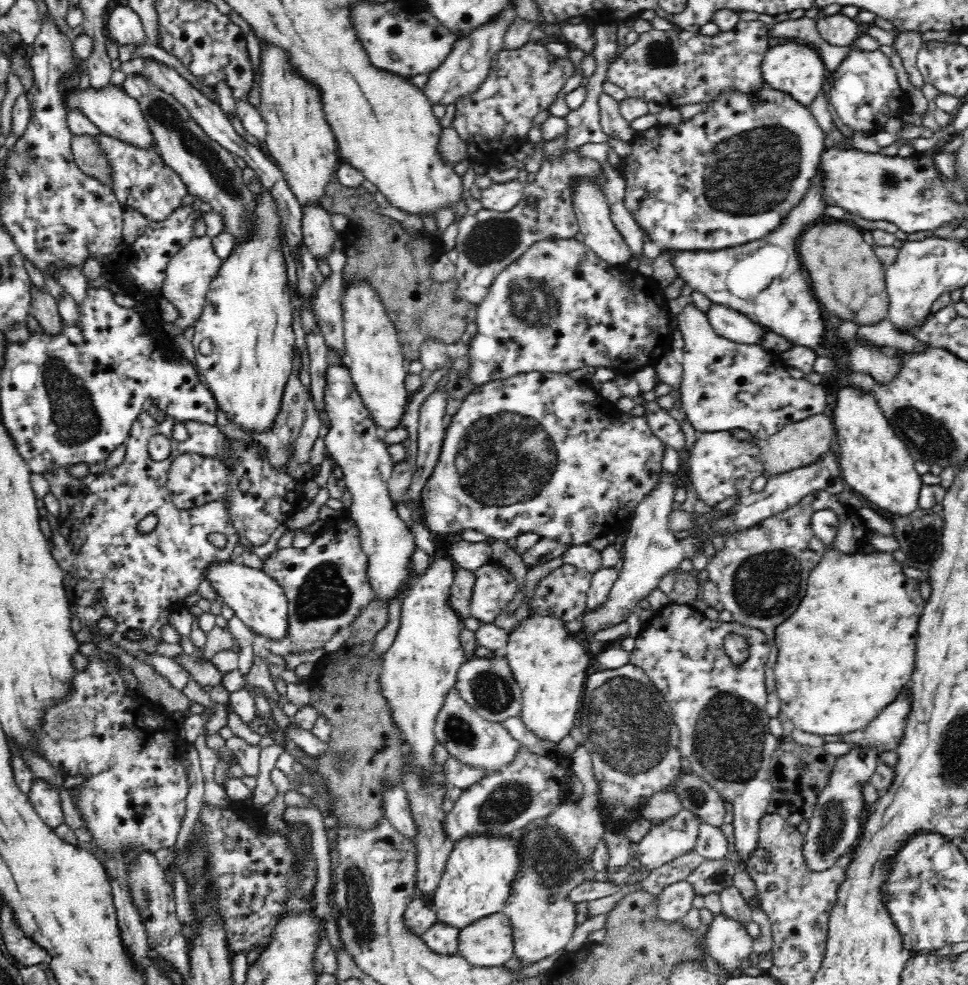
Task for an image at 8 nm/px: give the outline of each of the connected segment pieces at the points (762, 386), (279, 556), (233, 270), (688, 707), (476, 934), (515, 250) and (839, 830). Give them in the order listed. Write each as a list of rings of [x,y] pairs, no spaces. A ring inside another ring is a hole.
[[[690,302],[678,317],[678,329],[684,335],[685,346],[680,353],[683,364],[681,384],[681,403],[687,420],[696,432],[714,432],[716,430],[734,430],[742,428],[754,439],[767,439],[776,434],[783,426],[798,422],[810,415],[822,414],[828,406],[826,386],[814,385],[806,377],[793,378],[788,374],[785,364],[773,353],[761,348],[760,345],[744,345],[730,341],[718,335],[710,324],[706,313],[698,310],[698,306]]]
[[[350,517],[325,521],[308,548],[275,549],[261,568],[281,583],[289,599],[289,636],[284,641],[268,642],[267,648],[282,657],[289,653],[321,649],[338,632],[362,614],[364,606],[375,598],[367,574],[368,557],[362,550],[360,529]]]
[[[268,190],[258,200],[258,234],[250,238],[245,245],[235,245],[229,257],[220,266],[218,276],[211,282],[206,297],[207,304],[202,308],[194,324],[194,350],[196,362],[202,372],[202,378],[210,386],[215,404],[224,412],[224,416],[239,428],[258,436],[269,433],[276,425],[281,412],[281,400],[287,380],[290,378],[292,356],[295,346],[295,332],[292,318],[297,315],[290,302],[288,291],[287,264],[281,250],[281,221],[277,216],[277,205]]]
[[[670,602],[660,611],[654,611],[643,622],[639,636],[631,650],[631,662],[644,669],[654,687],[670,706],[676,727],[679,728],[679,750],[686,768],[702,777],[722,797],[732,804],[734,810],[733,837],[737,854],[744,858],[756,848],[759,838],[759,821],[767,814],[773,784],[769,777],[769,763],[778,751],[780,738],[771,733],[766,714],[767,687],[765,668],[772,646],[764,632],[736,621],[710,620],[704,612],[696,611],[691,605]],[[729,634],[738,634],[748,643],[748,658],[734,662],[726,654],[724,641]]]
[[[500,911],[459,929],[457,955],[472,966],[504,966],[515,956],[510,919]]]
[[[568,151],[557,161],[541,162],[541,167],[535,173],[535,179],[525,184],[525,196],[520,203],[509,212],[497,212],[484,209],[474,214],[465,215],[459,222],[458,237],[455,250],[458,252],[456,260],[456,276],[458,294],[470,303],[478,304],[488,294],[490,285],[502,270],[505,270],[512,262],[515,262],[532,244],[540,240],[573,238],[579,232],[578,220],[574,213],[574,194],[572,188],[582,179],[592,181],[598,186],[606,184],[606,174],[598,161],[586,159],[578,155],[578,151]]]
[[[857,745],[843,757],[838,757],[835,769],[832,771],[829,783],[818,795],[816,810],[811,816],[810,828],[804,834],[804,856],[808,858],[809,866],[814,870],[828,870],[856,843],[856,836],[861,830],[859,813],[863,810],[862,784],[874,774],[879,763],[879,755],[872,750],[863,750]]]

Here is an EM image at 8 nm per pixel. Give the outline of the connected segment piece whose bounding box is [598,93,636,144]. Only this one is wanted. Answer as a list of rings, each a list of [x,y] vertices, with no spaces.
[[[606,93],[599,96],[601,125],[604,132],[622,142],[632,144],[636,131],[631,127],[631,122],[625,120],[618,111],[618,101]]]

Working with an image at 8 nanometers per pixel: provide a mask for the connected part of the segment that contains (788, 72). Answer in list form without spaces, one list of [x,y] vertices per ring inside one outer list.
[[[794,41],[769,47],[761,63],[762,76],[771,89],[788,93],[801,105],[809,106],[822,89],[826,88],[824,63],[820,55],[806,44]]]

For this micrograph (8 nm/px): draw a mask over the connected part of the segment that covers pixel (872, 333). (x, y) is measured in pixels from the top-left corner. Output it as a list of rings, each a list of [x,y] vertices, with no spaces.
[[[882,320],[876,324],[860,325],[858,336],[874,340],[880,347],[898,348],[900,351],[922,350],[926,344],[898,329],[890,320]]]

